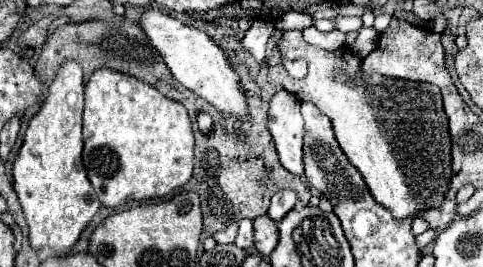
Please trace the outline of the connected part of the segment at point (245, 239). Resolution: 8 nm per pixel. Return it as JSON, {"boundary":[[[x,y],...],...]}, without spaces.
{"boundary":[[[243,218],[239,222],[239,234],[235,238],[235,244],[241,246],[241,248],[245,248],[245,250],[253,248],[253,220]]]}

